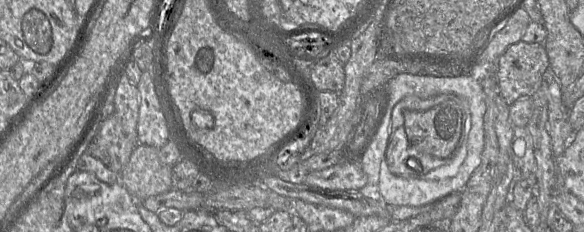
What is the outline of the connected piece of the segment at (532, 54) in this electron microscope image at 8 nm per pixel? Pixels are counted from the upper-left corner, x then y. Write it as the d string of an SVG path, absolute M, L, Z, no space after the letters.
M519 41L497 60L497 80L507 105L532 95L541 87L549 58L543 43Z

